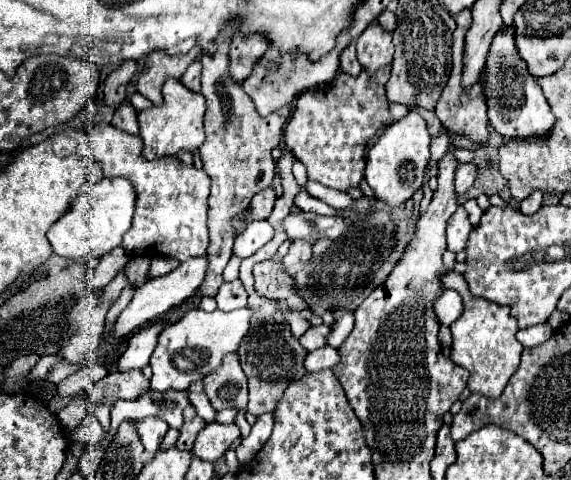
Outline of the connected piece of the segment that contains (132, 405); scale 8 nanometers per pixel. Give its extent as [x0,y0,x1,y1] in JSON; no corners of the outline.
[95,390,189,450]

